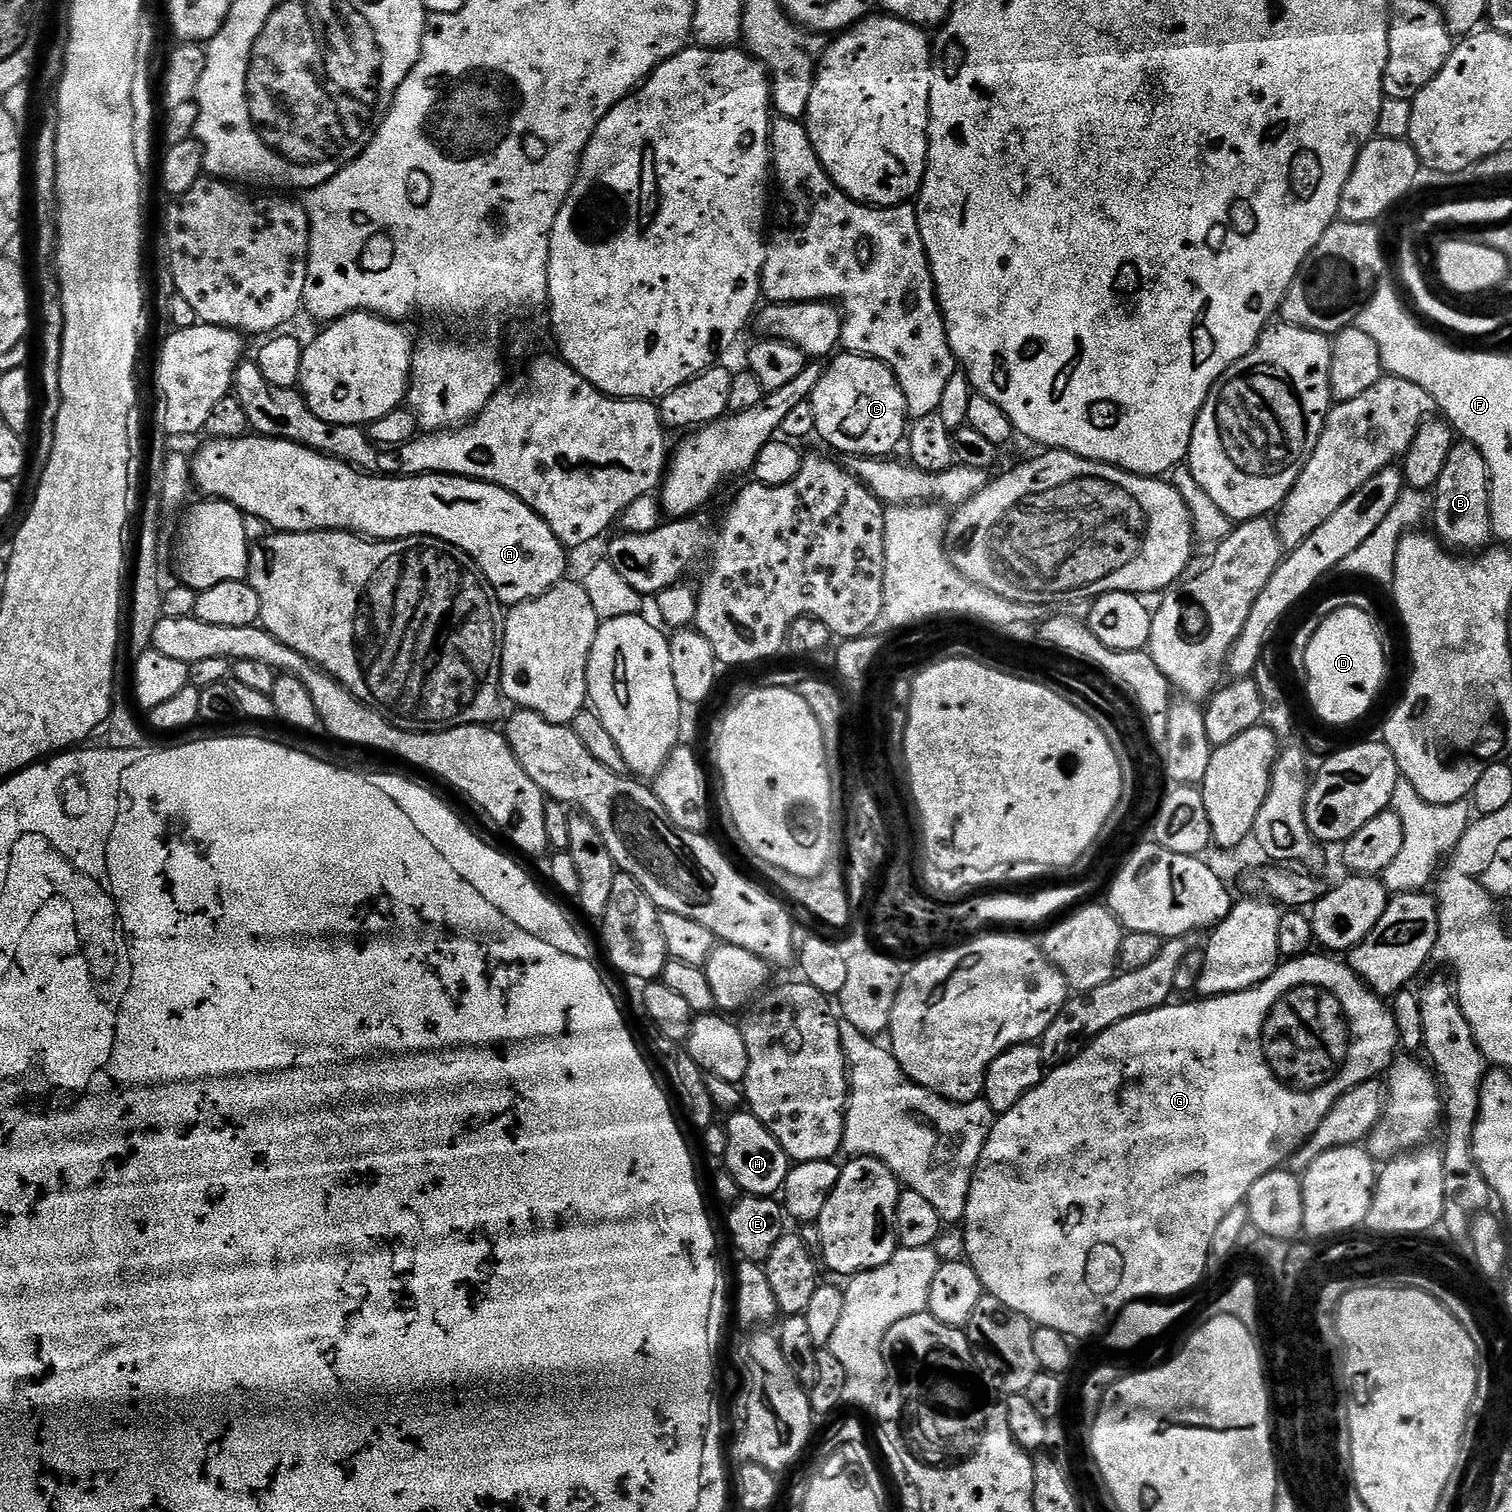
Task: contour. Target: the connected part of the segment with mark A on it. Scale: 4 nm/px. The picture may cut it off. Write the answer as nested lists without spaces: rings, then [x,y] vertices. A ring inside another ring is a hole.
[[[249,434],[237,440],[214,440],[209,439],[208,444],[200,448],[197,456],[191,457],[192,462],[192,483],[197,489],[200,488],[205,497],[213,500],[224,500],[232,503],[244,516],[262,518],[269,529],[276,532],[354,532],[358,536],[370,540],[405,540],[411,536],[433,536],[447,544],[458,546],[470,559],[483,571],[484,577],[490,582],[494,594],[499,598],[501,605],[515,606],[524,604],[528,600],[538,598],[546,594],[565,579],[564,571],[568,568],[568,556],[563,542],[550,530],[550,526],[526,502],[522,502],[514,494],[507,492],[505,488],[499,488],[497,484],[487,484],[484,480],[472,480],[468,476],[450,476],[447,474],[429,474],[426,476],[390,476],[387,474],[373,474],[361,472],[358,468],[351,468],[346,462],[335,460],[333,456],[323,456],[321,452],[315,452],[313,448],[307,448],[301,444],[295,444],[289,440],[275,440],[269,436]]]

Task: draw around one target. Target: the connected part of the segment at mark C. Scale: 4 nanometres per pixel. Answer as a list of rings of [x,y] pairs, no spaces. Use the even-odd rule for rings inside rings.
[[[852,352],[833,355],[810,399],[814,406],[816,436],[844,452],[845,457],[891,457],[899,444],[901,447],[910,427],[906,398],[896,375],[881,360],[869,356],[855,356]]]

